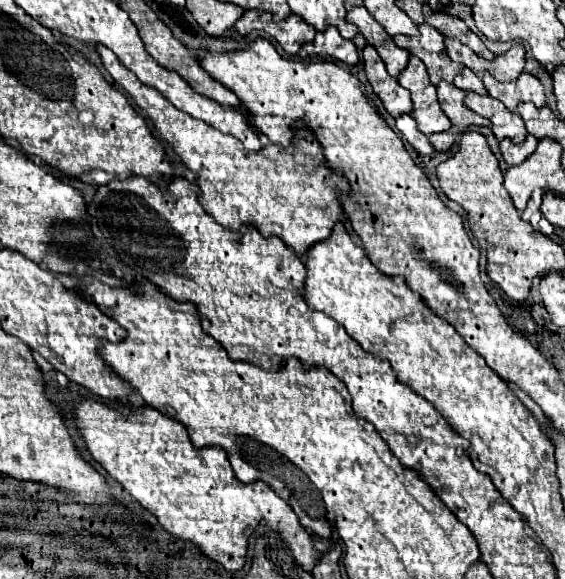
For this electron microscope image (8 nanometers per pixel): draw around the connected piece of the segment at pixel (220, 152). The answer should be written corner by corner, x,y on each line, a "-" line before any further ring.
94,45
94,49
114,81
122,85
148,115
158,135
192,173
198,173
200,205
204,205
206,213
220,221
220,225
230,229
238,229
240,223
256,225
264,237
276,235
296,253
306,253
308,247
330,235
342,213
338,193
350,187
344,177
338,177
324,165
324,153
316,141
310,141
308,147
308,139
294,137
288,149
270,143
258,151
258,157
250,157
250,151
244,149
236,137
224,135
208,123
178,111
156,89
140,83
130,69
120,65
120,59
110,49
104,49
104,45

